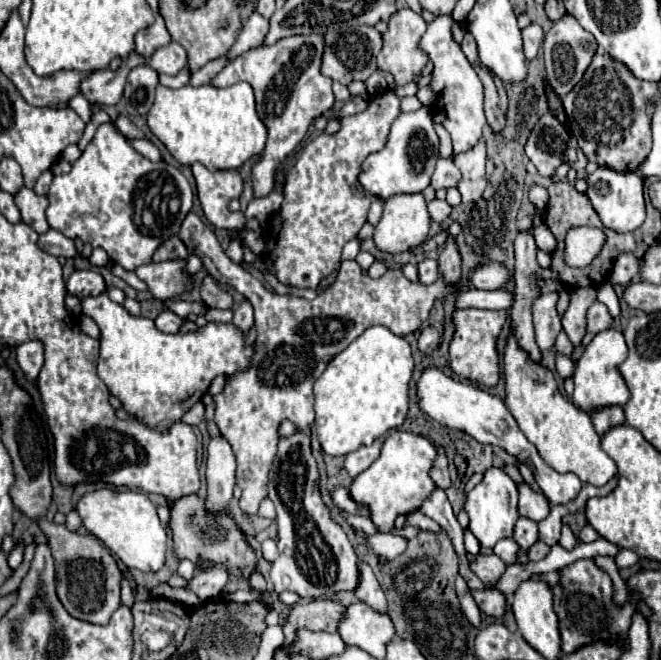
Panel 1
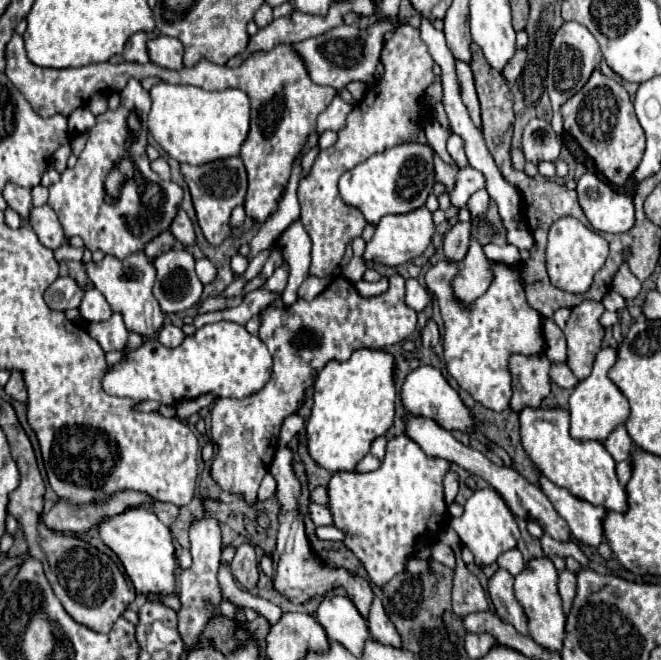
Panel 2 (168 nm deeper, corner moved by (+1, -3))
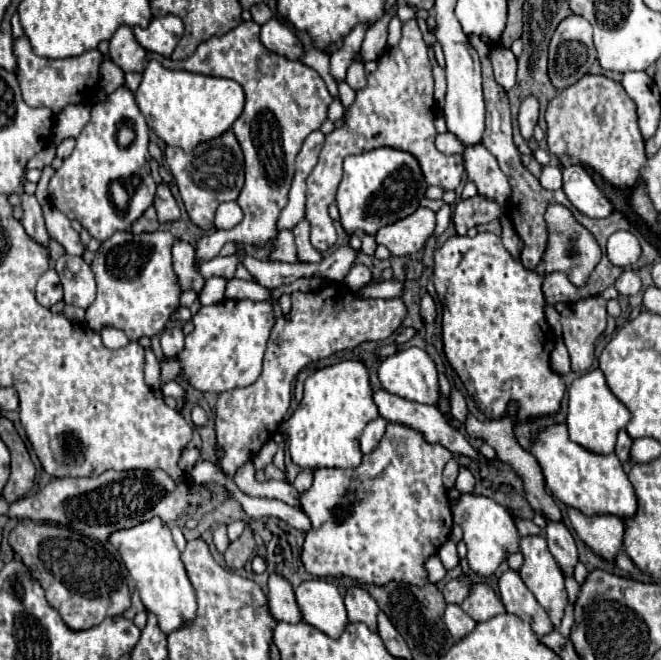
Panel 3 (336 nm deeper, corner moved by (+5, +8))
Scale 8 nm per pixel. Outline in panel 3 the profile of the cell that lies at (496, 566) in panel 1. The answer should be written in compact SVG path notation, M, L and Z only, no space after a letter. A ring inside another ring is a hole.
M509 569L499 577L499 595L501 595L505 609L511 615L517 615L521 621L529 623L537 637L553 629L553 623L549 621L545 609L537 603L533 593L525 587L517 571Z

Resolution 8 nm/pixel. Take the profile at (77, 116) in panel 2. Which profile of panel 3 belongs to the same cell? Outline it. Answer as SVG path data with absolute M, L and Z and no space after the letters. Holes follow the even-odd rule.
M79 103L79 105L67 105L55 119L55 133L53 141L59 145L67 137L79 137L81 129L87 125L91 113L91 105Z

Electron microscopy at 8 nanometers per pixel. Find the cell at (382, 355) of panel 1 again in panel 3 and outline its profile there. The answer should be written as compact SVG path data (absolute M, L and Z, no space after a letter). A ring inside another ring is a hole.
M345 359L335 365L327 365L305 381L305 395L297 411L281 429L289 435L289 453L295 465L319 469L319 467L357 467L363 459L359 437L365 425L379 417L373 401L373 387L369 381L369 369L363 361Z

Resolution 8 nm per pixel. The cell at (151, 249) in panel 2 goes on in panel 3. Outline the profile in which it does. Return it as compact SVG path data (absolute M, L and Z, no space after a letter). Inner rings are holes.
M149 207L149 209L143 213L143 217L133 223L133 229L131 229L131 231L139 235L139 233L147 233L147 231L157 231L157 229L159 229L157 213L155 213L153 207Z

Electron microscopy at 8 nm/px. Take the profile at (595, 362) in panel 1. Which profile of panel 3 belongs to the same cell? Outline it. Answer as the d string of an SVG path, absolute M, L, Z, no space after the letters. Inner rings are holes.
M591 369L577 377L569 387L569 411L567 411L567 429L569 437L595 453L613 453L617 431L625 429L629 423L629 409L613 395L601 369Z

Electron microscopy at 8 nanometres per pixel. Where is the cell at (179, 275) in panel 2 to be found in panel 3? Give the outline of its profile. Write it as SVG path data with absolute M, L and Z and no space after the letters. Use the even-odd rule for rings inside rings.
M175 241L171 253L173 253L173 271L175 271L175 277L177 277L181 291L187 291L193 287L193 291L199 293L205 285L205 279L201 277L201 273L195 267L193 245L189 245L185 241Z

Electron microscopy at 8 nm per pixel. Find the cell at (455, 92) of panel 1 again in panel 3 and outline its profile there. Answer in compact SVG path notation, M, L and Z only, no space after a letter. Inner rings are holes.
M441 133L437 135L437 149L445 155L457 155L457 153L463 153L463 143L459 141L457 135L453 133Z

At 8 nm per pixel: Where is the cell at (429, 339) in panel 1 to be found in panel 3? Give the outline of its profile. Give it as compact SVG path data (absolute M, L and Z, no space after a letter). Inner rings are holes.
M423 295L423 299L421 299L421 319L425 325L435 321L435 303L433 303L431 295Z

